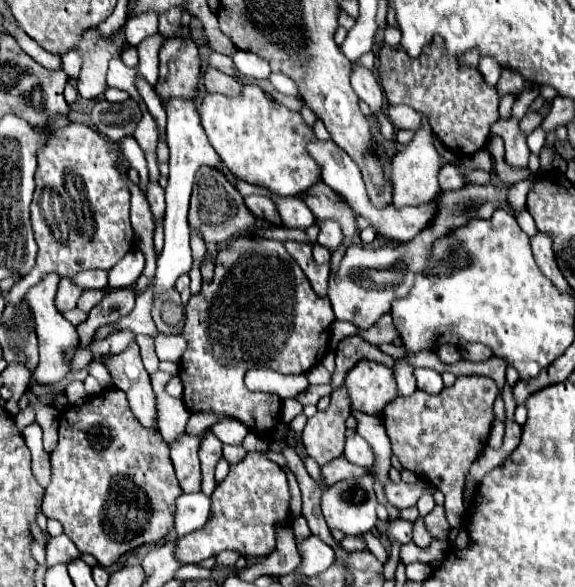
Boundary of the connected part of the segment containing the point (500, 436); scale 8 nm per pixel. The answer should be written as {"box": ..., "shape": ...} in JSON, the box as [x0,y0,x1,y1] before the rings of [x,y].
{"box":[488,420,504,450],"shape":[[[494,420],[490,436],[488,436],[488,446],[494,448],[494,450],[500,450],[502,448],[502,440],[504,440],[504,422]]]}

